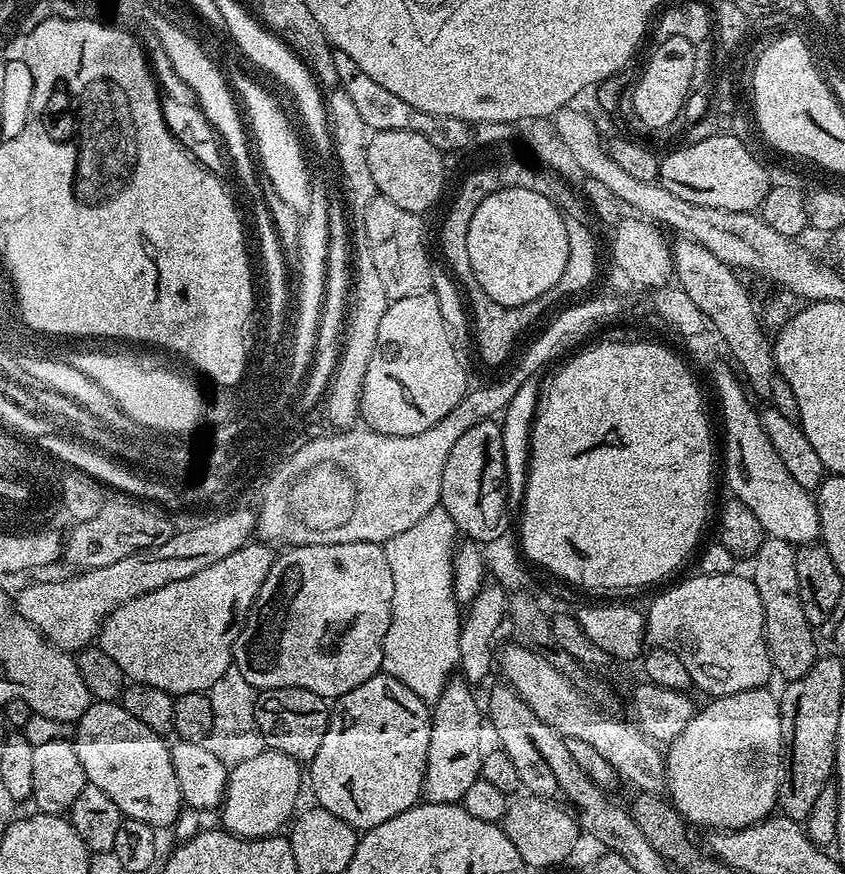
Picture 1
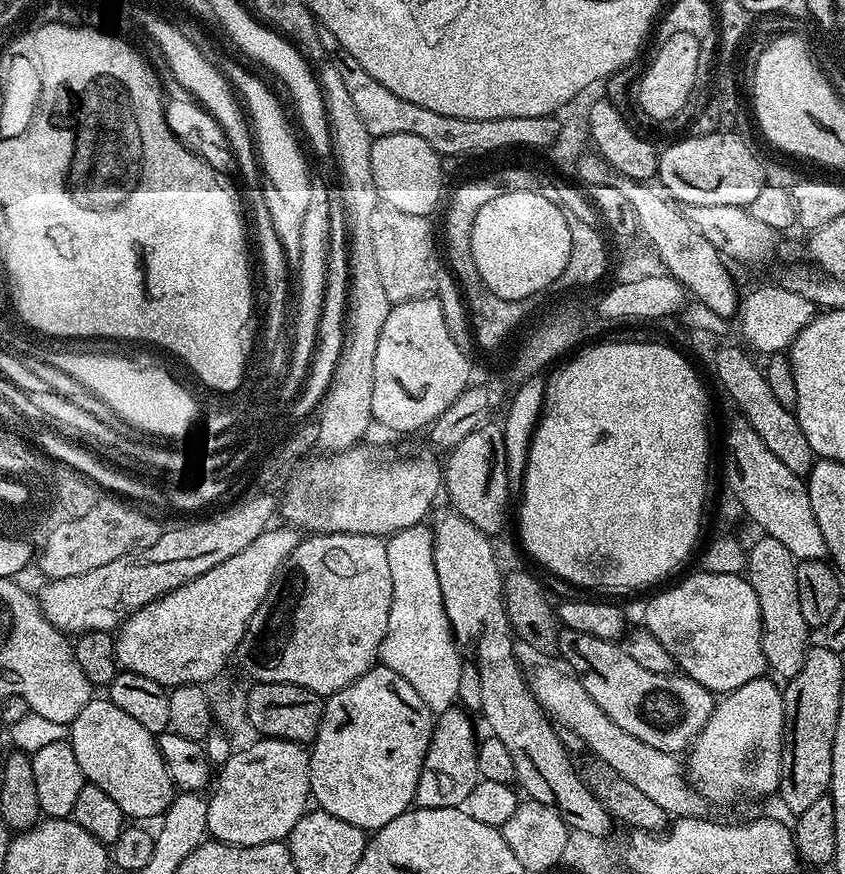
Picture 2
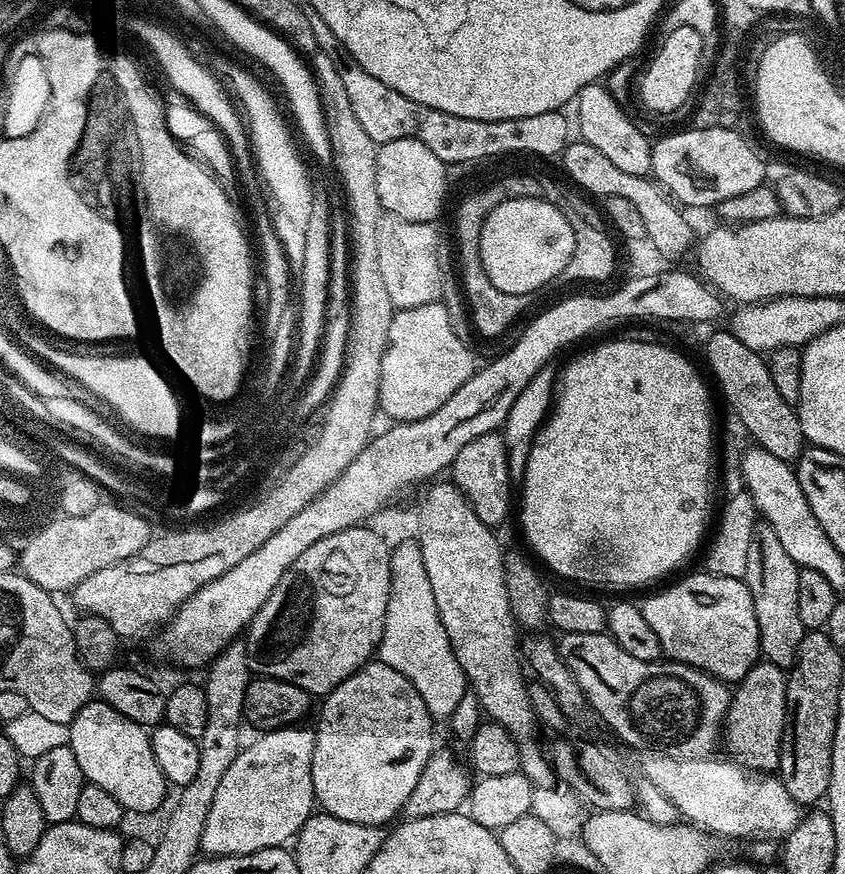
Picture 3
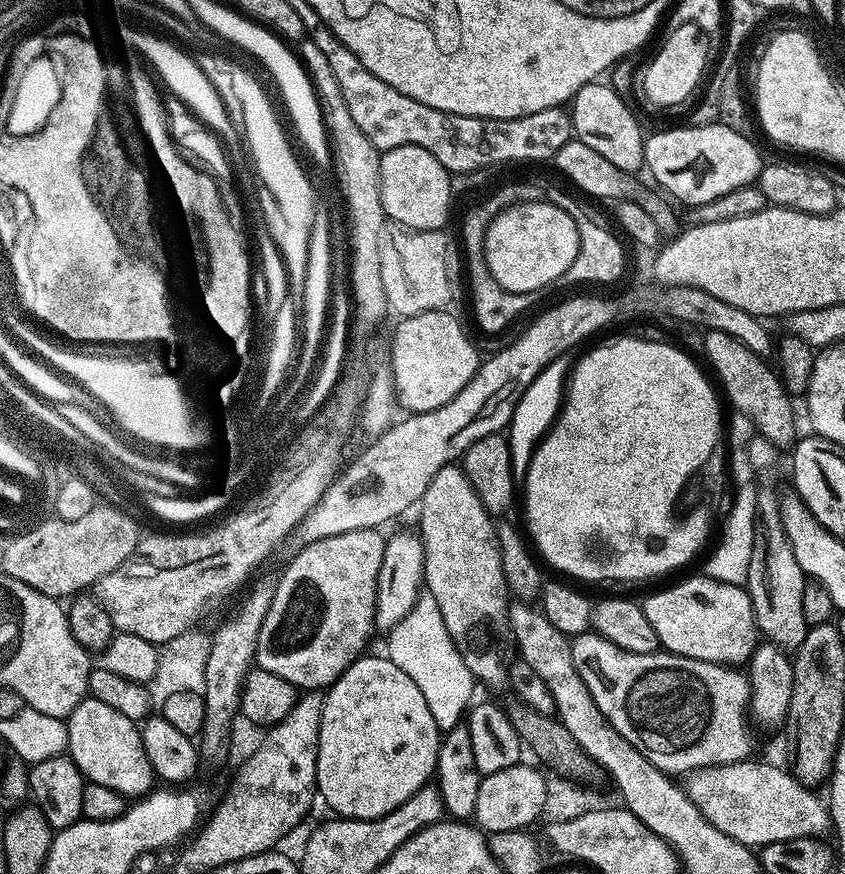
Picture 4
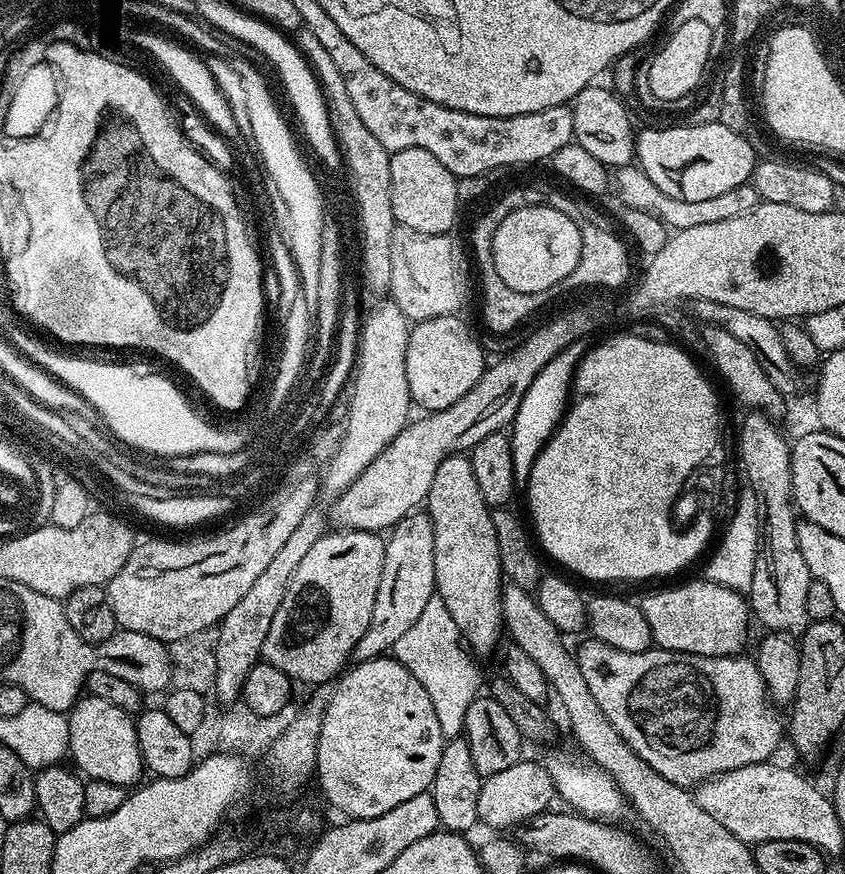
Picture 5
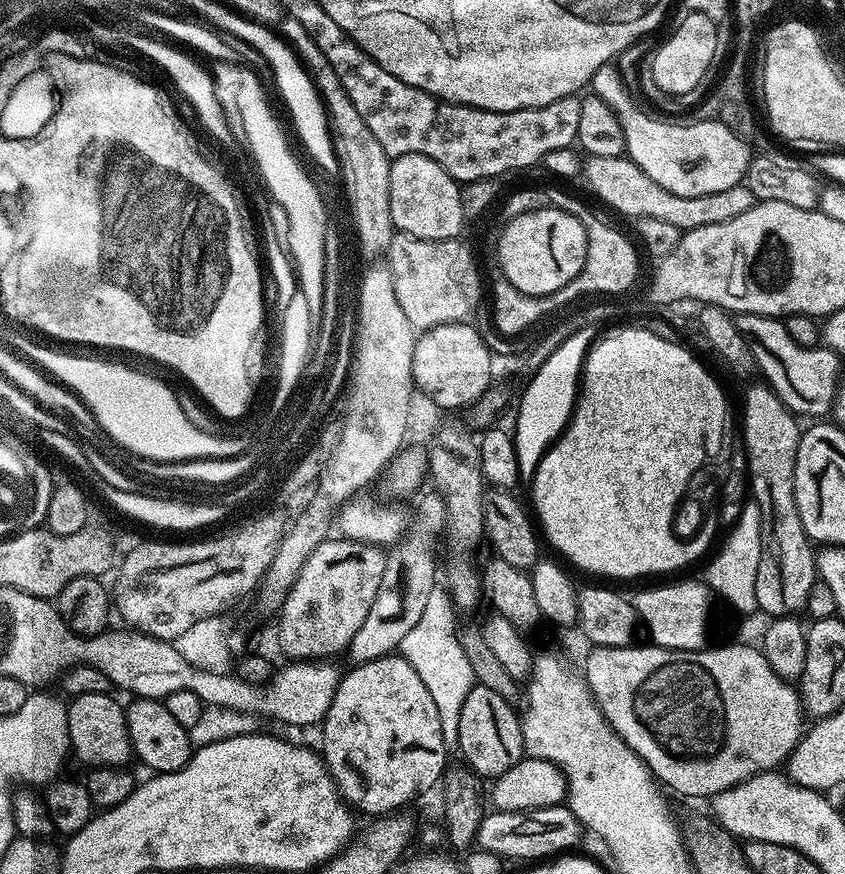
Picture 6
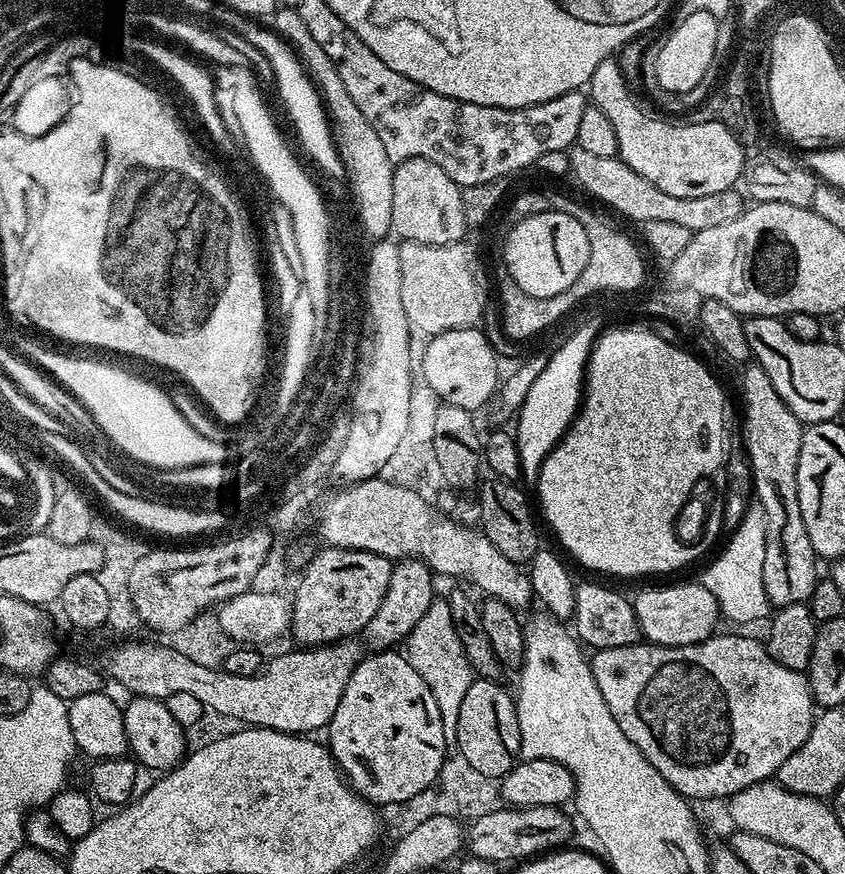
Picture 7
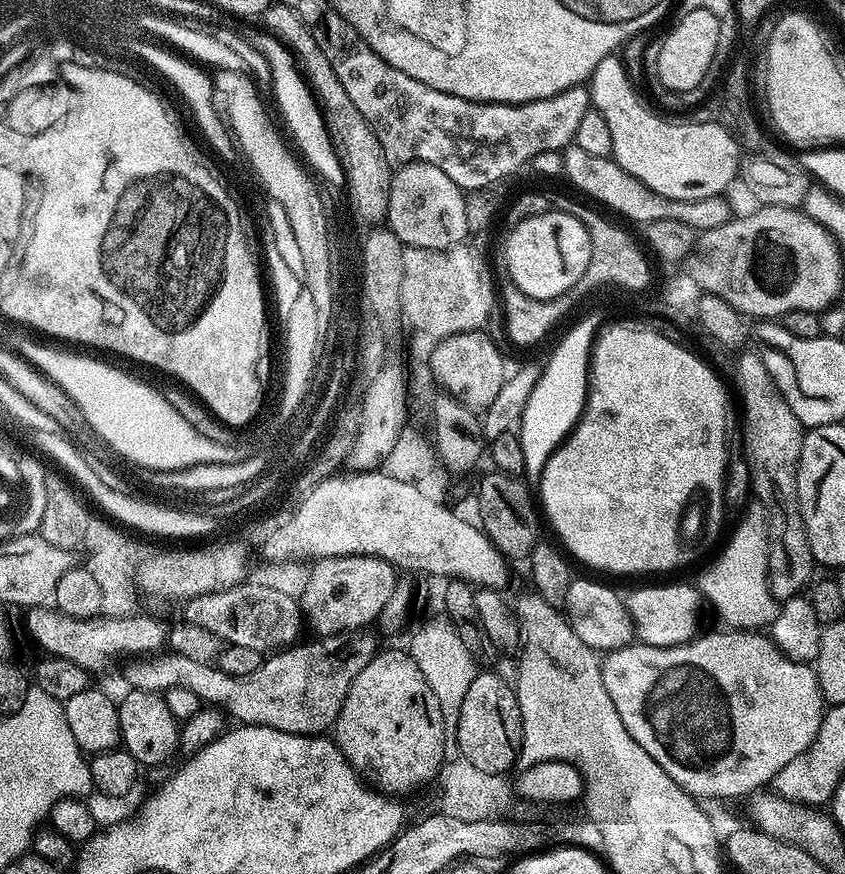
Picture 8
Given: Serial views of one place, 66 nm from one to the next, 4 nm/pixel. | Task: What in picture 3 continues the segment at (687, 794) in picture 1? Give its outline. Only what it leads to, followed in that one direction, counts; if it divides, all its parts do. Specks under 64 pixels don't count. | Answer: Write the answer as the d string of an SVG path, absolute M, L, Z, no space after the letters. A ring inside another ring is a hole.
M761 659L735 685L730 696L728 716L724 719L722 740L728 743L729 757L743 763L744 767L772 774L780 766L780 743L784 741L784 719L786 718L785 669Z

